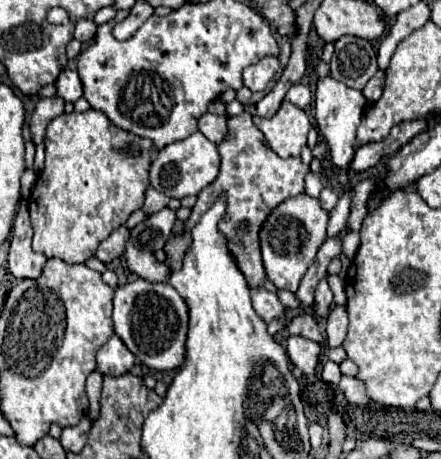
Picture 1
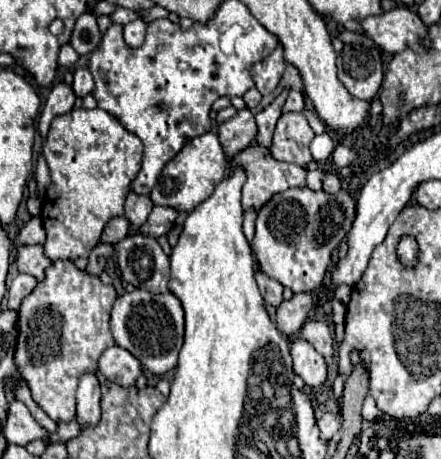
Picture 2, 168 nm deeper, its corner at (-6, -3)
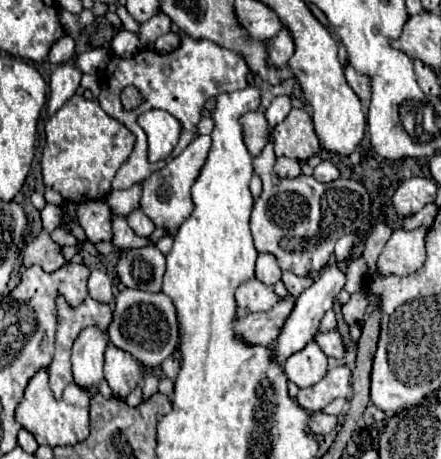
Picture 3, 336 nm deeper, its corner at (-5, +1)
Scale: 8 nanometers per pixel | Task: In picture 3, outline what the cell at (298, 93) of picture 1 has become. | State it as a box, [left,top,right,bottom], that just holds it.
[266,96,292,126]

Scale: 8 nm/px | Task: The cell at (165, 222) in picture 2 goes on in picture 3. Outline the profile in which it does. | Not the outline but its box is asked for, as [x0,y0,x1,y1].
[128,210,154,238]

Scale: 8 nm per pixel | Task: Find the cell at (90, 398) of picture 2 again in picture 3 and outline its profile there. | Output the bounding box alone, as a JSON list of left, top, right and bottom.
[72,326,108,392]

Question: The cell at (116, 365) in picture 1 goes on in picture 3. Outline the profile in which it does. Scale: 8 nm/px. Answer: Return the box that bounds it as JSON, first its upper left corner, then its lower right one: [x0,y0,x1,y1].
[104,344,142,400]

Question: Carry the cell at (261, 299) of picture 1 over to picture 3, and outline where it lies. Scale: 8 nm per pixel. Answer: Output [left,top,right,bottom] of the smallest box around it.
[256,254,280,284]

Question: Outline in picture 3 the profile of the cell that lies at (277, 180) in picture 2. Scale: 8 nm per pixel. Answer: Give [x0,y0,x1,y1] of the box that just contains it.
[274,156,300,178]

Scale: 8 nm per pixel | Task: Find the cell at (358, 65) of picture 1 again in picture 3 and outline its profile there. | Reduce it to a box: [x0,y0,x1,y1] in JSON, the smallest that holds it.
[344,64,370,106]

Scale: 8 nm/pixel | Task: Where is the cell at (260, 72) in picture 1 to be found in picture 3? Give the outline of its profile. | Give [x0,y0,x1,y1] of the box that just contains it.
[268,28,294,66]

